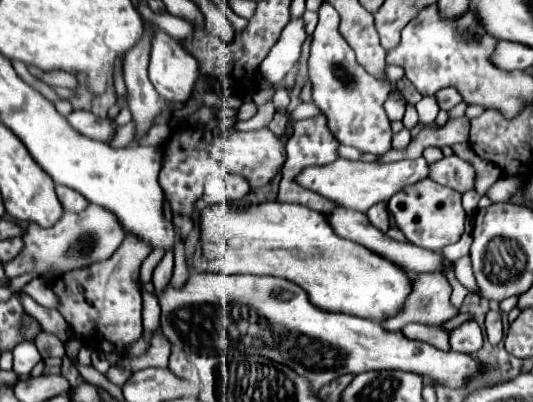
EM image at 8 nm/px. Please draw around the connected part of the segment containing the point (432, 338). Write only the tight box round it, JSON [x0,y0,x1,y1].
[401,323,449,351]

